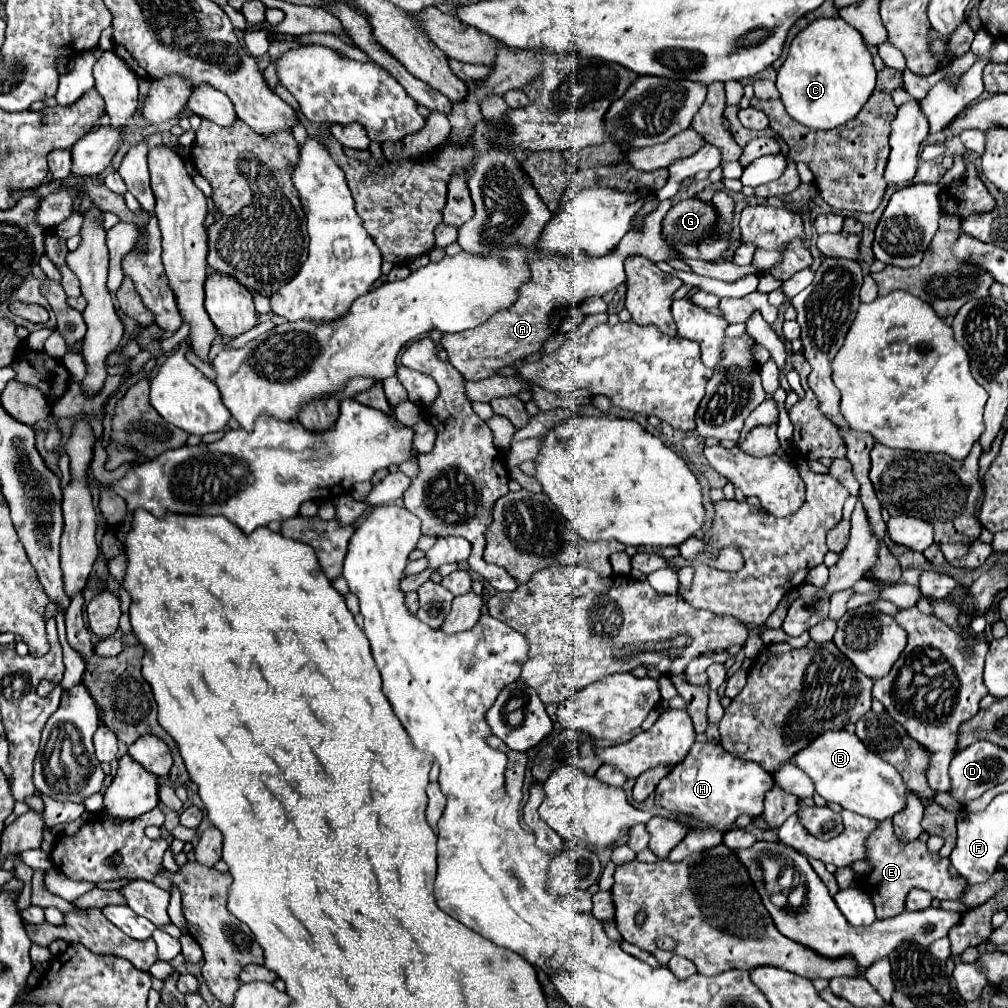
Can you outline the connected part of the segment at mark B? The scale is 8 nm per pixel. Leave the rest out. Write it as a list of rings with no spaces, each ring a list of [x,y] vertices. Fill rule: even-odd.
[[[845,729],[819,733],[805,749],[791,757],[791,763],[811,777],[815,793],[819,793],[825,801],[839,803],[843,809],[855,811],[863,817],[883,821],[893,817],[905,805],[907,787],[899,771],[875,753],[867,751],[857,735],[851,735]]]

